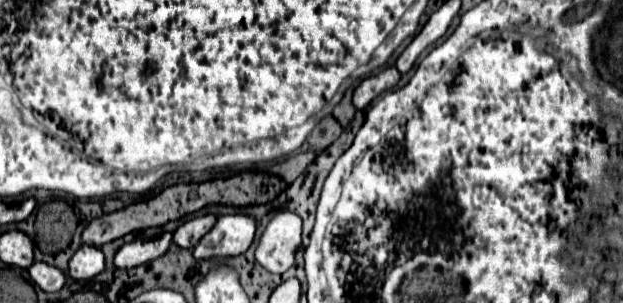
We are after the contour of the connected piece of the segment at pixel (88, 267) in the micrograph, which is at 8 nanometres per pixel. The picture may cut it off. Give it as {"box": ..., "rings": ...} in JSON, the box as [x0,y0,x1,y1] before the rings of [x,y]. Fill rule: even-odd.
{"box":[69,245,105,279],"rings":[[[81,245],[69,261],[69,275],[73,279],[91,279],[105,269],[105,255],[93,245]]]}

